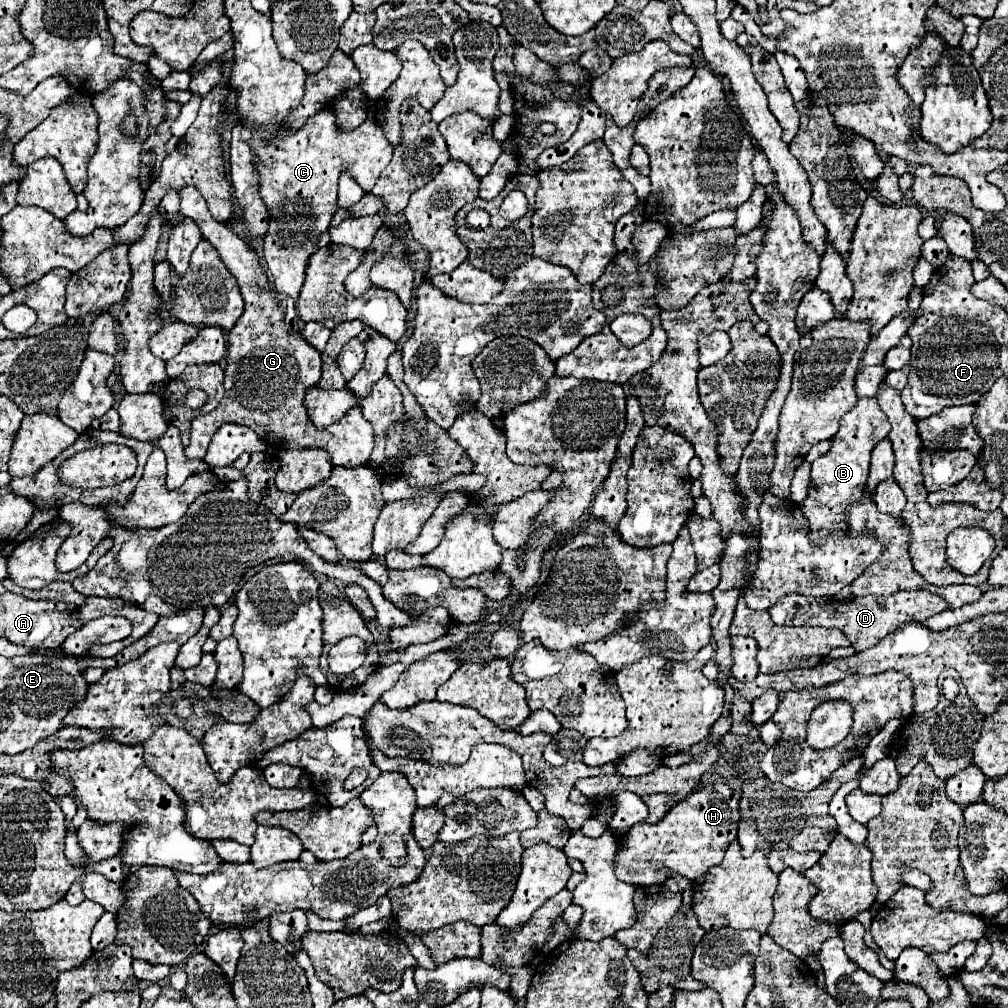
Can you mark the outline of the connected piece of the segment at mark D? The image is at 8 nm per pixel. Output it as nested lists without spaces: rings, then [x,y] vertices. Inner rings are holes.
[[[912,590],[912,592],[898,592],[892,596],[862,596],[852,598],[848,602],[838,602],[834,598],[810,598],[802,594],[788,594],[780,598],[768,612],[776,624],[788,626],[826,626],[842,630],[852,646],[860,652],[874,644],[878,644],[890,630],[896,630],[904,622],[924,622],[926,618],[946,610],[946,602],[932,592]]]

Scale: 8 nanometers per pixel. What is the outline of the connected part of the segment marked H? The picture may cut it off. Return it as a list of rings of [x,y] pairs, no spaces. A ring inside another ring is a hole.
[[[708,784],[700,790],[690,792],[684,800],[676,802],[670,812],[656,824],[638,822],[630,828],[624,840],[618,844],[616,856],[612,860],[616,878],[622,882],[652,886],[660,884],[660,874],[656,874],[656,866],[662,864],[690,880],[702,876],[708,868],[722,862],[726,848],[736,838],[738,828],[738,800],[740,794],[730,790],[726,784]],[[646,876],[654,876],[656,880],[646,880]]]

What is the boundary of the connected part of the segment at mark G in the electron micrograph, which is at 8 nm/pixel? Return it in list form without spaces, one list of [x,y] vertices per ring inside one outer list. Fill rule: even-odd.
[[[184,186],[180,190],[182,208],[180,214],[192,218],[200,224],[202,236],[210,240],[210,244],[218,250],[220,258],[226,262],[230,272],[236,276],[240,292],[244,296],[244,314],[236,322],[236,326],[228,332],[228,354],[226,354],[226,378],[224,388],[226,394],[220,404],[202,416],[192,420],[190,444],[184,448],[188,458],[204,458],[206,448],[212,440],[212,434],[226,422],[244,424],[252,428],[266,444],[276,444],[282,448],[324,448],[334,466],[354,468],[368,462],[370,452],[374,448],[372,426],[362,418],[358,406],[350,408],[334,426],[328,430],[318,430],[310,418],[306,416],[304,396],[306,390],[318,384],[322,362],[320,352],[308,346],[300,334],[300,330],[290,336],[286,332],[284,313],[280,302],[272,294],[268,280],[260,268],[258,256],[246,246],[242,238],[238,238],[228,222],[218,222],[208,212],[206,200],[192,186]]]

